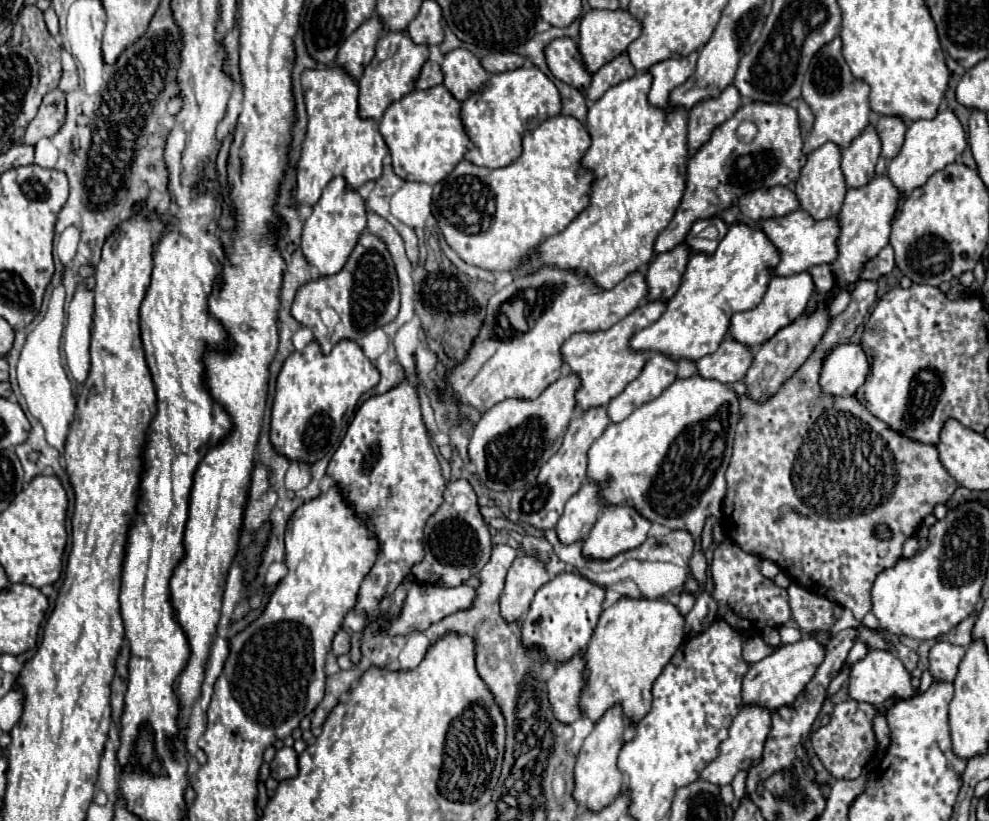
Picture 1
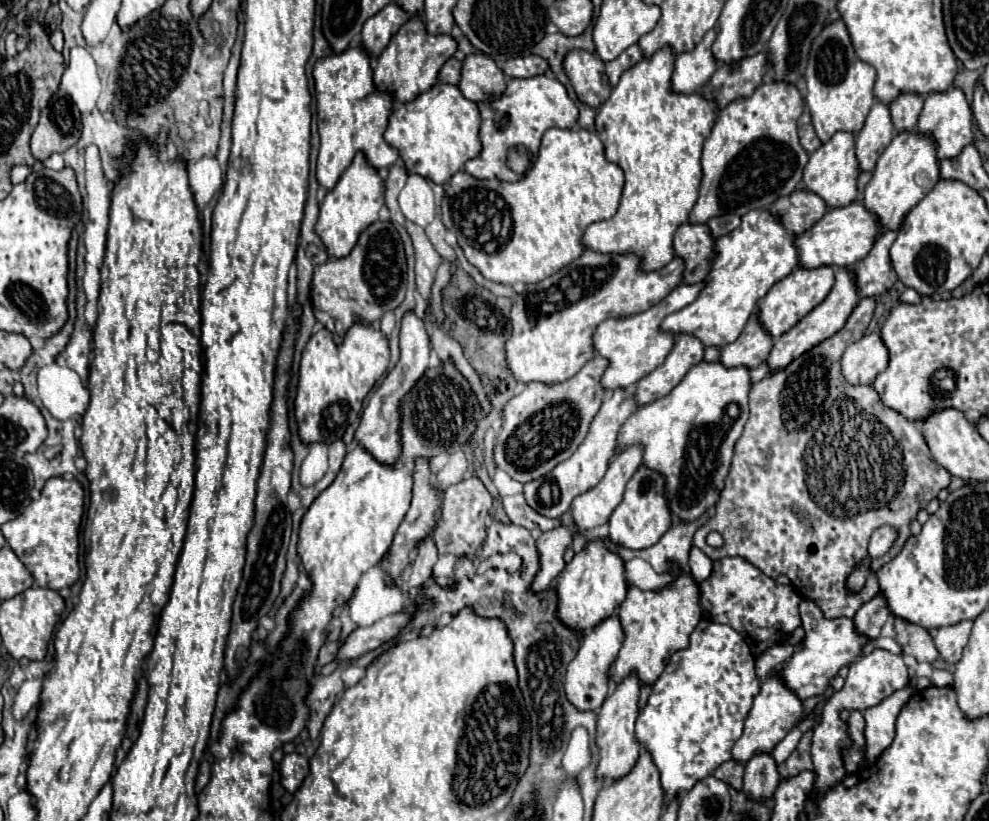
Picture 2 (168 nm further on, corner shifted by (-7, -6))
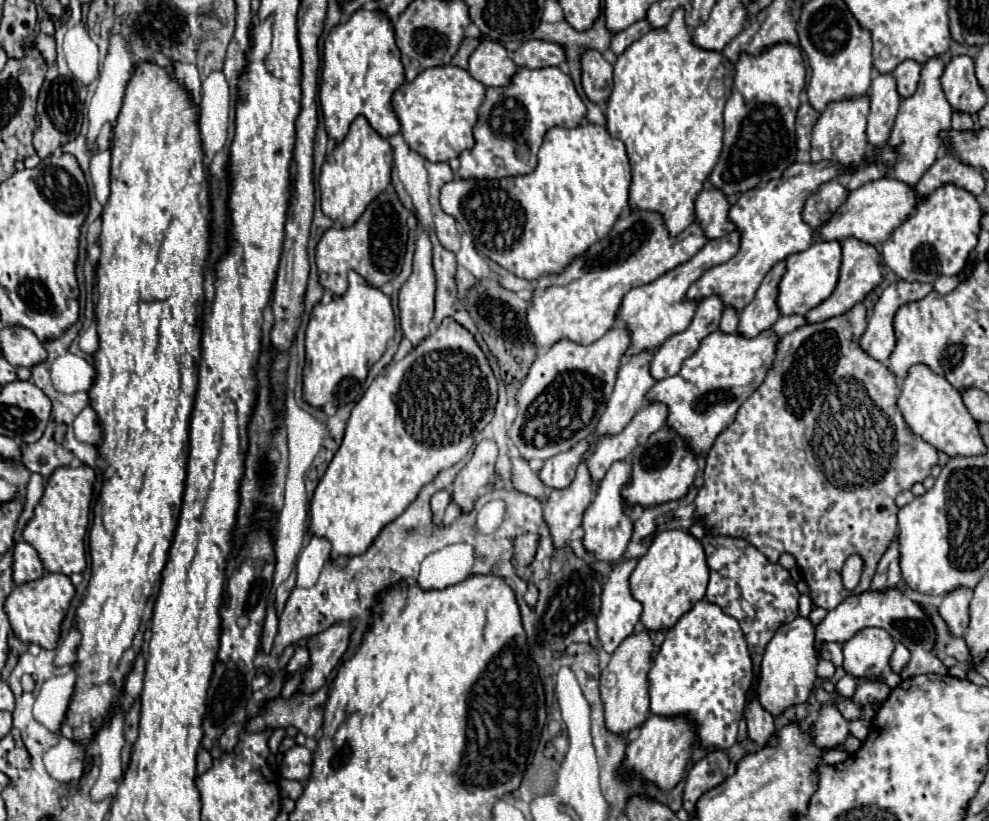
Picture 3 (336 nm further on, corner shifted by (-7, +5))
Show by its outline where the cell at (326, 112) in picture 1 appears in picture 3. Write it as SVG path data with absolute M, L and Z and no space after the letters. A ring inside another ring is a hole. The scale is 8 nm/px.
M360 9L346 23L336 25L324 41L324 69L322 69L322 77L320 77L320 105L322 105L322 115L324 115L324 125L326 125L328 137L336 143L344 141L350 123L358 115L364 115L368 119L368 123L372 125L372 129L384 139L400 133L400 123L392 111L390 101L392 101L392 93L402 83L404 83L404 67L400 63L400 51L394 41L392 23L386 15L382 15L378 11Z

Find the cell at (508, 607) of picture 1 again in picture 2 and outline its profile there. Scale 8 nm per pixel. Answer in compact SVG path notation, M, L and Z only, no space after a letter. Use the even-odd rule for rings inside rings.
M562 524L554 530L542 532L536 540L538 552L540 552L540 572L536 574L532 582L534 592L542 592L550 588L552 580L562 572L564 564L564 552L574 540L574 526Z

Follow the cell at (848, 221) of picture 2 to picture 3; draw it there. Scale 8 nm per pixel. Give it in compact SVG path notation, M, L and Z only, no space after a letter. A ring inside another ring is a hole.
M878 179L872 183L866 183L854 191L848 193L848 199L836 209L830 221L822 223L818 227L818 235L822 241L844 241L844 239L858 239L866 245L880 245L886 241L886 237L912 213L914 207L920 203L920 199L914 197L914 189L908 187L902 181L894 179Z

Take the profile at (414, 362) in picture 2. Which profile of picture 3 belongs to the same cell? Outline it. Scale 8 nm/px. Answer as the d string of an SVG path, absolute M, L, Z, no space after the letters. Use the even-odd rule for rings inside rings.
M418 233L416 253L414 253L414 269L408 281L402 285L398 295L398 311L400 311L400 327L402 337L418 347L430 335L430 321L434 317L434 271L432 271L432 245L426 233Z

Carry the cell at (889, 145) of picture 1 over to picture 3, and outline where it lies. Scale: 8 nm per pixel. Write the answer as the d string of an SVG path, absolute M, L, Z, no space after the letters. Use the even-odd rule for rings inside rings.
M904 61L902 65L898 65L898 69L894 69L892 75L896 79L898 93L902 99L916 93L918 81L920 81L920 71L922 71L922 67L916 61Z

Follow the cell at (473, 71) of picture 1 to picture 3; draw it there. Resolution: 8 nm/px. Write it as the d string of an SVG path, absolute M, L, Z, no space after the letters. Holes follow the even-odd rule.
M482 41L470 55L468 73L486 87L502 87L510 83L516 69L518 67L500 43Z

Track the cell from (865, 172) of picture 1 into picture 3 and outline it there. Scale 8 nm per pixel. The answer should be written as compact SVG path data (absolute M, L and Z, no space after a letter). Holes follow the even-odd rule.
M878 75L872 81L868 97L870 97L870 115L868 115L866 137L868 137L868 143L876 151L880 151L888 141L890 129L894 125L894 119L900 107L900 95L896 91L894 77Z

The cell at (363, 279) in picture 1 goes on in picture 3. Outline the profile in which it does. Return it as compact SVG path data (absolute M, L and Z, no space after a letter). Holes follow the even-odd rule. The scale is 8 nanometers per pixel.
M392 191L378 195L352 227L328 229L316 245L316 265L322 289L330 291L332 297L342 297L348 287L348 271L356 271L372 287L382 287L384 283L390 283L394 279L392 275L398 275L402 271L408 239L408 215L410 213Z

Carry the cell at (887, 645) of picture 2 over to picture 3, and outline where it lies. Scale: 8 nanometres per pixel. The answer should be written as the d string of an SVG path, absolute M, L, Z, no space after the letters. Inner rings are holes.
M896 643L896 651L894 651L894 657L892 657L892 665L894 665L894 671L900 673L902 667L908 663L910 659L910 651L902 645L902 643Z

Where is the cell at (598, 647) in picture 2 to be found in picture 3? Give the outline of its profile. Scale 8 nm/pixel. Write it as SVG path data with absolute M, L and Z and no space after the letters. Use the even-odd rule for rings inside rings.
M628 559L628 561L620 561L614 571L608 575L606 585L602 589L602 607L598 613L598 641L602 651L606 653L614 653L616 647L630 635L634 633L638 621L640 621L640 613L642 613L642 605L638 601L634 601L630 587L628 587L628 577L636 567L636 559Z

